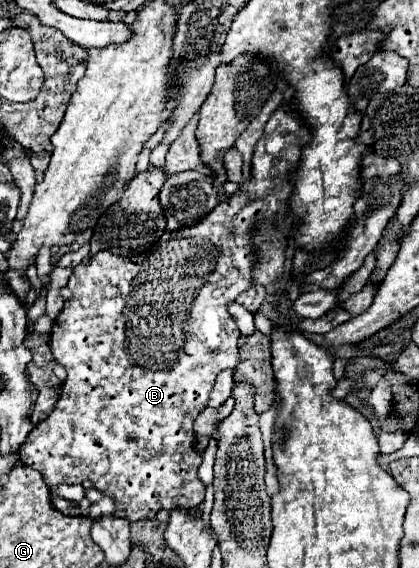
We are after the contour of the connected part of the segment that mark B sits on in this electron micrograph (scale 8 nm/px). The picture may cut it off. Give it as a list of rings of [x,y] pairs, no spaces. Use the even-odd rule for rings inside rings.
[[[282,103],[280,111],[274,111],[270,121],[264,127],[264,137],[258,141],[256,149],[254,149],[254,159],[252,159],[252,175],[248,181],[240,183],[238,191],[218,203],[210,215],[206,215],[198,225],[182,229],[182,231],[174,231],[174,233],[164,233],[160,237],[160,241],[156,243],[156,247],[144,255],[138,257],[118,257],[112,255],[110,251],[98,251],[96,255],[90,257],[90,261],[84,265],[76,265],[72,269],[72,275],[68,279],[68,289],[72,291],[72,297],[64,301],[64,309],[60,311],[60,315],[54,319],[54,327],[50,333],[50,349],[52,355],[56,359],[56,363],[60,363],[68,377],[62,383],[62,391],[60,391],[60,399],[54,407],[54,411],[46,417],[46,421],[40,421],[30,435],[26,437],[24,445],[20,447],[20,461],[36,471],[42,473],[44,481],[50,487],[56,487],[60,483],[82,483],[86,479],[90,479],[94,483],[96,489],[100,489],[104,495],[110,495],[116,501],[116,517],[126,517],[128,521],[140,521],[140,519],[152,519],[160,509],[188,509],[188,507],[198,507],[204,501],[204,485],[198,479],[196,471],[198,465],[202,463],[202,455],[194,449],[194,429],[192,423],[196,419],[196,415],[206,407],[208,403],[208,393],[216,381],[216,375],[224,369],[234,371],[238,365],[238,337],[240,331],[236,327],[236,323],[232,321],[232,317],[228,315],[228,303],[232,303],[242,291],[246,291],[252,283],[254,283],[254,271],[258,267],[258,253],[256,253],[256,245],[254,245],[254,237],[256,237],[256,227],[260,223],[266,221],[274,221],[274,223],[284,223],[288,217],[288,203],[292,197],[292,183],[290,183],[290,175],[296,171],[296,165],[300,163],[300,153],[302,147],[308,143],[304,129],[308,131],[308,127],[302,125],[302,115],[294,109],[294,105],[290,103]],[[278,133],[286,139],[284,147],[278,153],[268,153],[266,151],[266,137]]]

